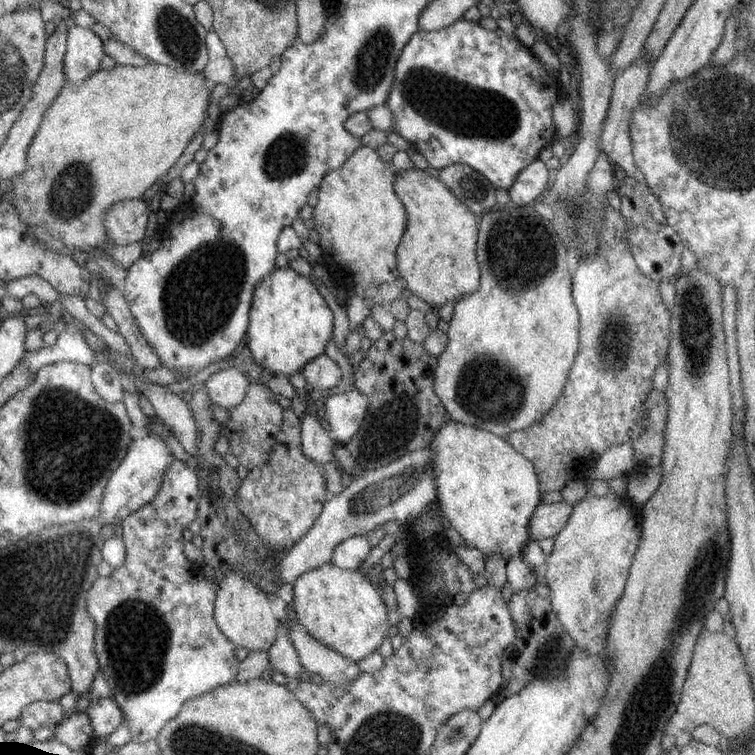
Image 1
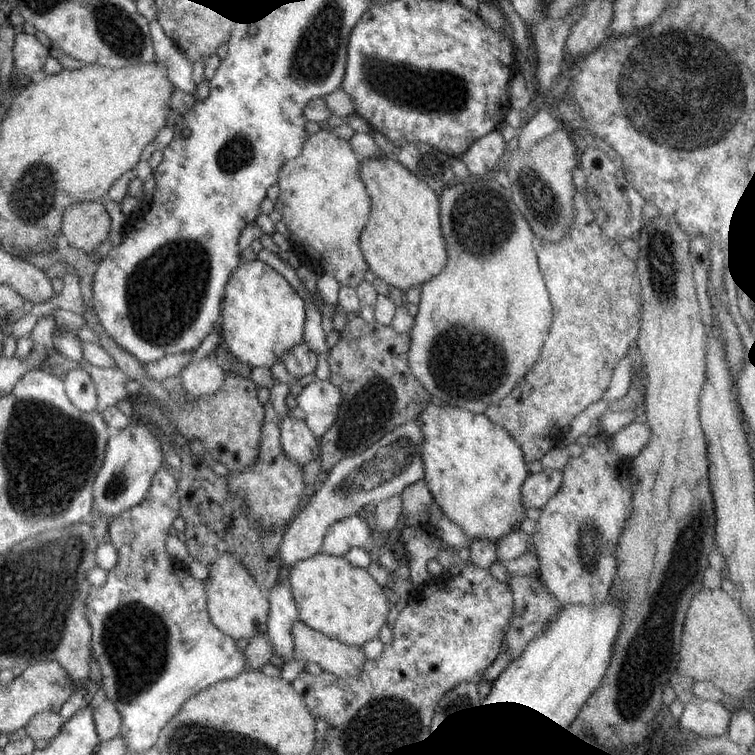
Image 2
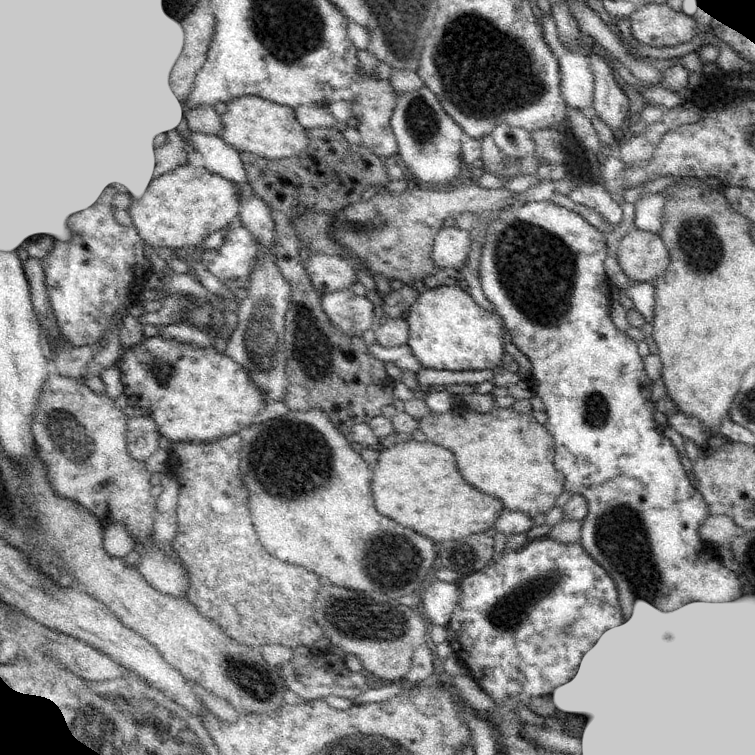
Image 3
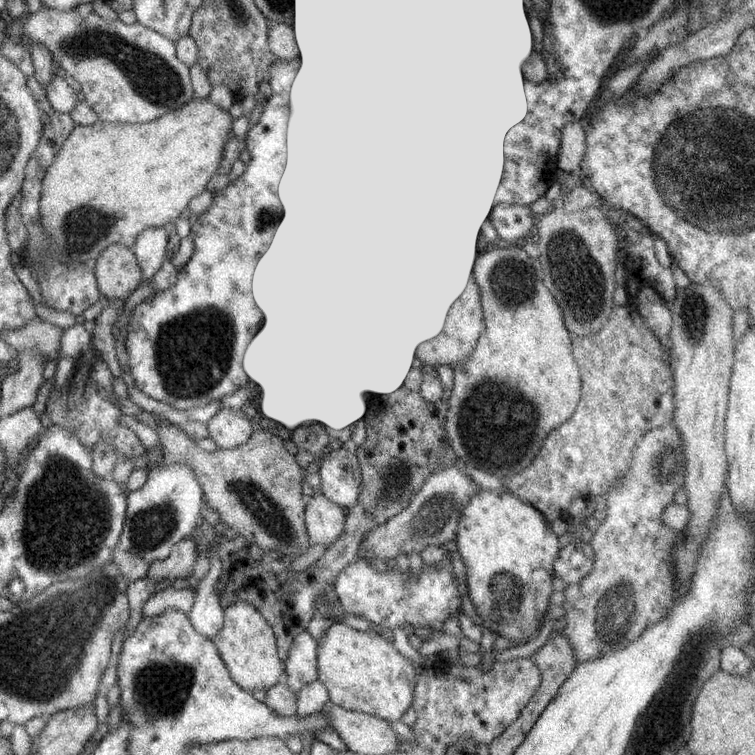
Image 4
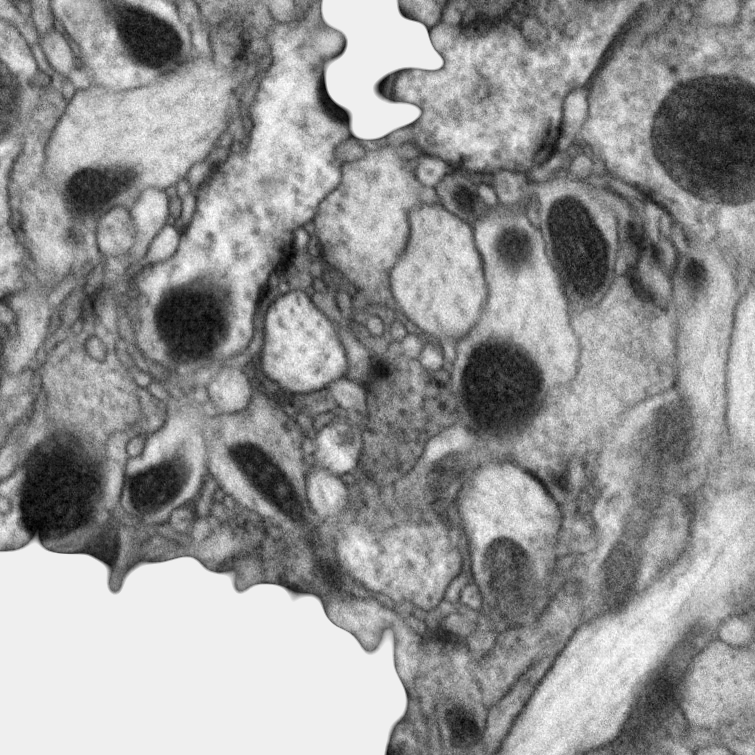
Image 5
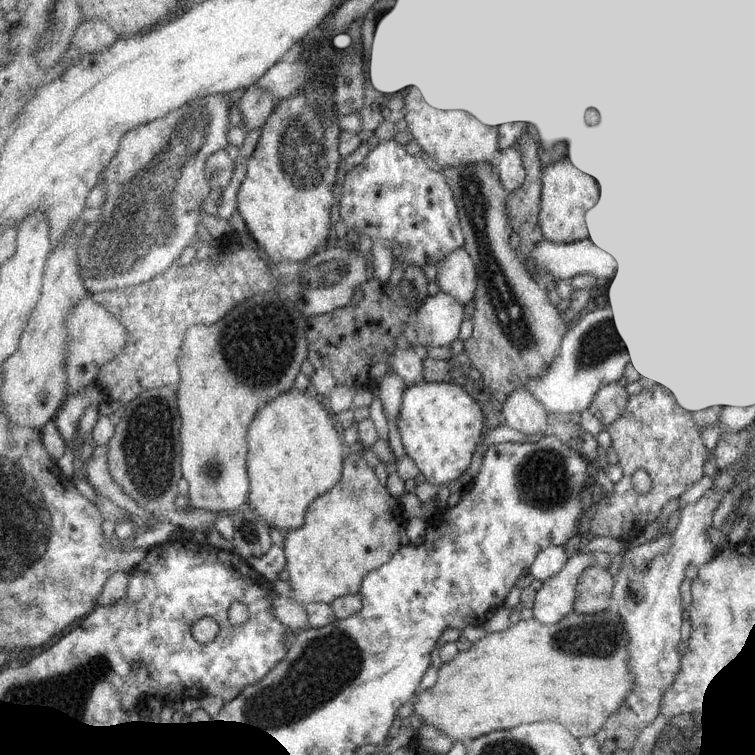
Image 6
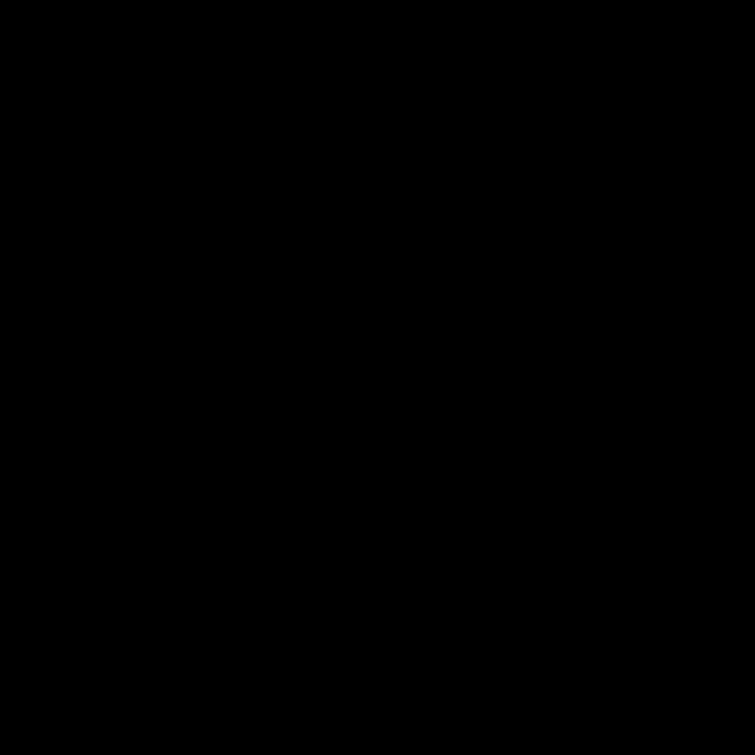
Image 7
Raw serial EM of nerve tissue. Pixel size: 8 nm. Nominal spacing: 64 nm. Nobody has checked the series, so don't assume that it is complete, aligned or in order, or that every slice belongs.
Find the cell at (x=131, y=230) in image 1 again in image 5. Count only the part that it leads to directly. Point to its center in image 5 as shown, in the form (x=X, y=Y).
(x=116, y=231)

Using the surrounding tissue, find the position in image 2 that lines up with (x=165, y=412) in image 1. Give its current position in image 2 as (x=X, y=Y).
(x=141, y=413)

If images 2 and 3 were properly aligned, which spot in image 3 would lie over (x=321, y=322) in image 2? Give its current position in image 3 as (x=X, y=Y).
(x=412, y=371)

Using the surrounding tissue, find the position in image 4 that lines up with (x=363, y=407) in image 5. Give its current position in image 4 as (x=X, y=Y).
(x=363, y=440)

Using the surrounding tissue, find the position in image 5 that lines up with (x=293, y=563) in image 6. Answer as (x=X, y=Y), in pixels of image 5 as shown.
(x=409, y=176)

